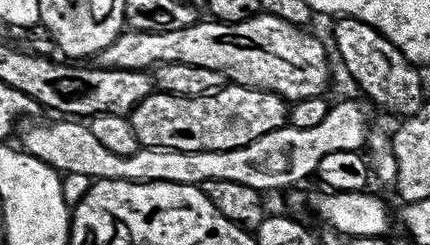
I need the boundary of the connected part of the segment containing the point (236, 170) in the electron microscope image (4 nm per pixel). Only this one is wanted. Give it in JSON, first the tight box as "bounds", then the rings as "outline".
{"bounds":[22,102,370,194],"outline":[[[337,102],[331,105],[329,114],[317,127],[300,130],[289,126],[282,130],[274,130],[274,134],[266,134],[258,138],[258,142],[250,142],[250,146],[225,152],[179,152],[165,148],[141,148],[138,154],[123,156],[106,150],[106,146],[102,146],[102,142],[94,138],[91,127],[87,123],[73,122],[68,118],[61,119],[59,122],[61,124],[36,124],[33,128],[26,129],[22,148],[23,151],[46,162],[46,166],[50,166],[65,177],[85,176],[88,182],[117,180],[135,184],[177,184],[178,186],[203,186],[206,182],[239,182],[242,186],[250,186],[250,190],[258,190],[265,194],[284,194],[287,188],[292,188],[303,180],[311,181],[322,158],[339,152],[360,152],[367,145],[370,135],[367,114],[356,104],[337,104]]]}

